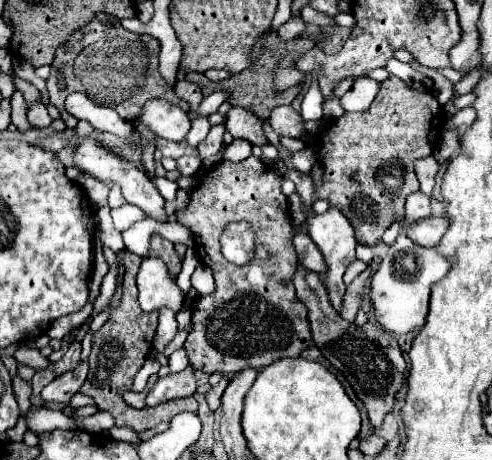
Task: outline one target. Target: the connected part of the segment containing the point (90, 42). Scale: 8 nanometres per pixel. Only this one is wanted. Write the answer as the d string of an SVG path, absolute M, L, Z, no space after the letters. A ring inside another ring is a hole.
M101 18L89 22L85 28L81 28L75 36L71 34L63 48L57 50L57 56L53 60L53 74L47 80L47 92L49 102L63 110L61 118L67 128L73 128L77 120L69 116L63 108L65 98L71 92L83 92L87 94L97 106L111 106L117 110L117 114L131 122L139 116L141 106L151 98L165 98L173 104L181 104L181 100L175 96L173 88L163 80L159 74L159 40L151 36L137 36L121 28L119 22L111 22L111 26L105 26ZM57 74L63 74L65 88L57 86Z

